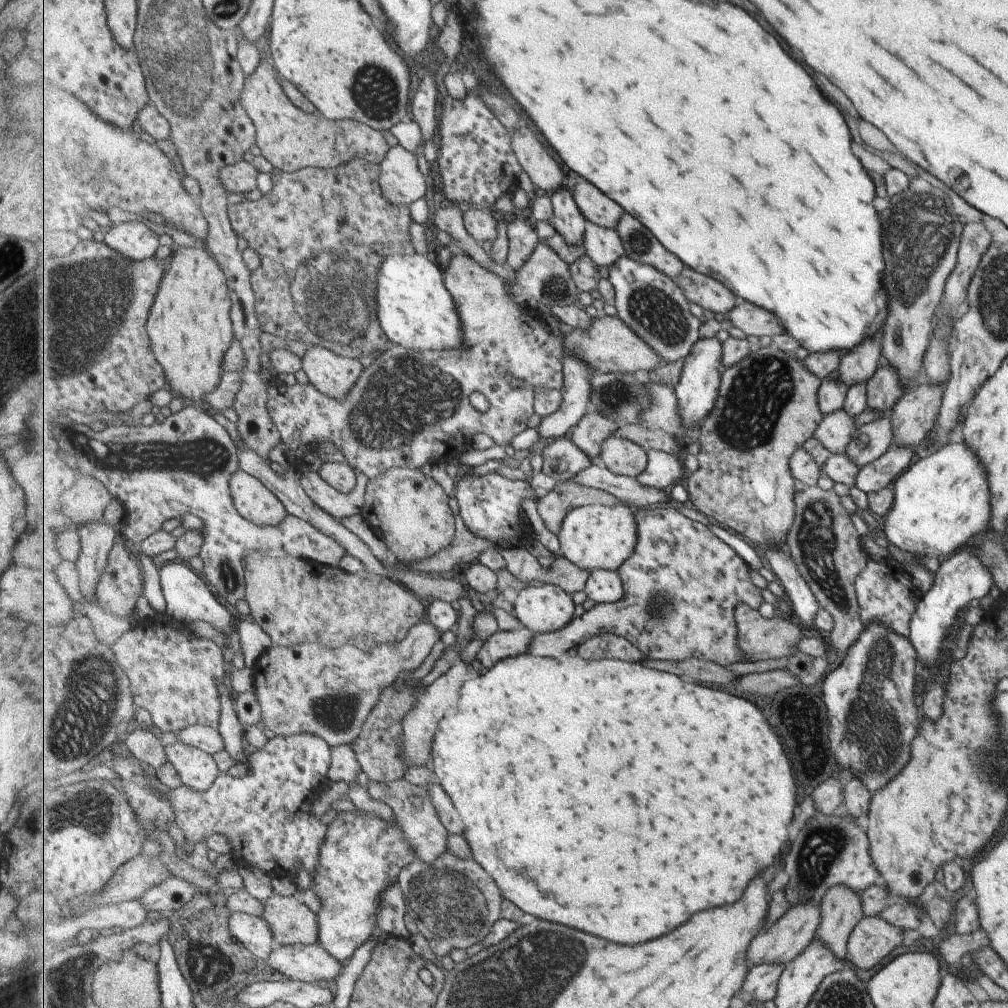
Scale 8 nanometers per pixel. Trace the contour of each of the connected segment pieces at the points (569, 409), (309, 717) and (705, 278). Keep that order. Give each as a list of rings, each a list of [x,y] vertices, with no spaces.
[[[573,352],[564,354],[563,408],[555,414],[543,417],[536,428],[541,438],[555,440],[569,434],[569,430],[577,426],[581,419],[590,411],[591,378],[595,370],[585,364],[585,360]]]
[[[426,620],[415,626],[405,640],[397,644],[379,644],[377,648],[367,651],[350,643],[337,649],[311,642],[290,647],[273,644],[252,668],[256,689],[254,694],[261,707],[260,725],[274,736],[293,736],[309,732],[324,738],[329,746],[351,744],[359,738],[369,714],[381,700],[383,690],[398,682],[403,672],[419,668],[431,654],[433,646],[441,641],[441,634],[443,632],[439,632]]]
[[[686,266],[676,282],[688,296],[689,302],[699,304],[705,310],[724,315],[729,314],[737,306],[739,298],[733,290],[729,290],[728,286],[713,278],[712,275],[703,274]]]

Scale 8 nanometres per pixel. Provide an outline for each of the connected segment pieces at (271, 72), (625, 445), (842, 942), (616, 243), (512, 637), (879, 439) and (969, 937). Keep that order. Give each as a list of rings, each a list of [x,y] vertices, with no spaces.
[[[261,60],[259,68],[247,76],[242,102],[257,126],[256,145],[276,169],[292,173],[307,167],[337,167],[353,158],[381,164],[389,150],[400,144],[391,131],[380,131],[357,120],[327,120],[301,110],[281,86],[281,74],[273,65]]]
[[[620,436],[609,437],[601,449],[602,464],[618,475],[638,477],[647,470],[647,450]]]
[[[832,886],[819,903],[819,924],[814,938],[821,940],[829,952],[844,960],[848,938],[864,916],[864,900],[849,886]]]
[[[587,222],[584,236],[585,248],[599,266],[610,267],[627,254],[625,244],[616,229],[608,229],[594,222]]]
[[[522,625],[512,631],[499,631],[483,643],[476,656],[482,666],[488,670],[504,658],[529,653],[533,638],[535,633]]]
[[[885,414],[867,424],[862,424],[854,433],[844,455],[860,469],[865,464],[873,462],[875,458],[879,458],[891,445],[893,445],[891,418],[889,414]]]
[[[979,929],[964,935],[953,935],[936,943],[937,952],[943,956],[947,963],[957,962],[968,952],[975,952],[977,948],[989,948],[989,938]]]

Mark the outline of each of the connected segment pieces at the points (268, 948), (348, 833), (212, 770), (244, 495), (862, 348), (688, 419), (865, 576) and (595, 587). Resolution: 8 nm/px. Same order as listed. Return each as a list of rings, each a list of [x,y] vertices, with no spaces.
[[[232,913],[228,929],[230,934],[251,952],[254,958],[267,960],[274,952],[275,935],[263,917],[246,913]]]
[[[355,807],[354,811],[334,814],[327,825],[320,868],[312,875],[310,888],[317,892],[323,904],[318,913],[319,943],[329,950],[329,954],[345,963],[377,928],[377,910],[381,910],[385,894],[400,880],[403,869],[419,859],[413,844],[405,836],[405,826],[401,826],[394,811],[386,821]]]
[[[177,741],[166,747],[168,761],[188,788],[207,791],[220,776],[213,755]]]
[[[239,469],[230,486],[237,511],[256,526],[277,527],[288,517],[288,507],[279,496],[252,474]]]
[[[865,338],[855,349],[847,350],[840,355],[836,370],[841,384],[849,387],[871,378],[881,356],[881,347],[877,342],[874,338]]]
[[[703,338],[693,346],[692,353],[685,359],[680,381],[676,385],[677,398],[681,402],[681,414],[685,418],[685,431],[701,426],[715,408],[719,398],[725,364],[723,364],[723,343],[719,338]]]
[[[870,558],[863,572],[855,580],[856,594],[860,604],[860,616],[863,628],[869,622],[881,622],[883,626],[891,628],[893,632],[908,638],[908,622],[915,610],[915,596],[913,596],[913,584],[909,582],[909,574],[894,560],[881,560],[875,562]]]
[[[592,571],[584,592],[596,603],[619,602],[625,596],[624,580],[618,571]]]

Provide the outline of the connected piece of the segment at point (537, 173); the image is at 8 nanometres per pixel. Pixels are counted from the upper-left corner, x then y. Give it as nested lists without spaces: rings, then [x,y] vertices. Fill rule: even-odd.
[[[524,123],[512,132],[513,152],[517,155],[524,172],[528,174],[538,193],[552,194],[563,187],[563,168],[539,140],[535,130]]]

